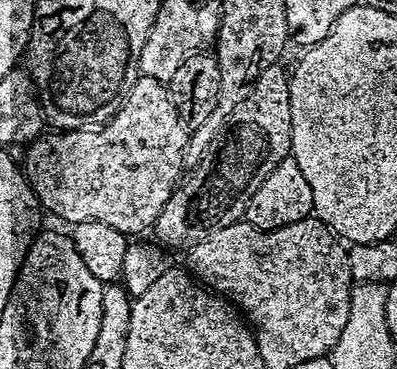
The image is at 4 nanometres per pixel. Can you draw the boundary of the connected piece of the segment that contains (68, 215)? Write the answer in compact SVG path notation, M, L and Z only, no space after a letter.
M139 74L138 80L119 102L118 112L107 123L93 129L55 130L50 134L54 135L39 135L24 151L24 175L37 202L39 199L67 225L80 221L104 221L104 225L120 229L127 237L141 236L141 231L149 232L153 228L170 192L183 174L182 161L187 158L188 128L178 115L167 84Z

